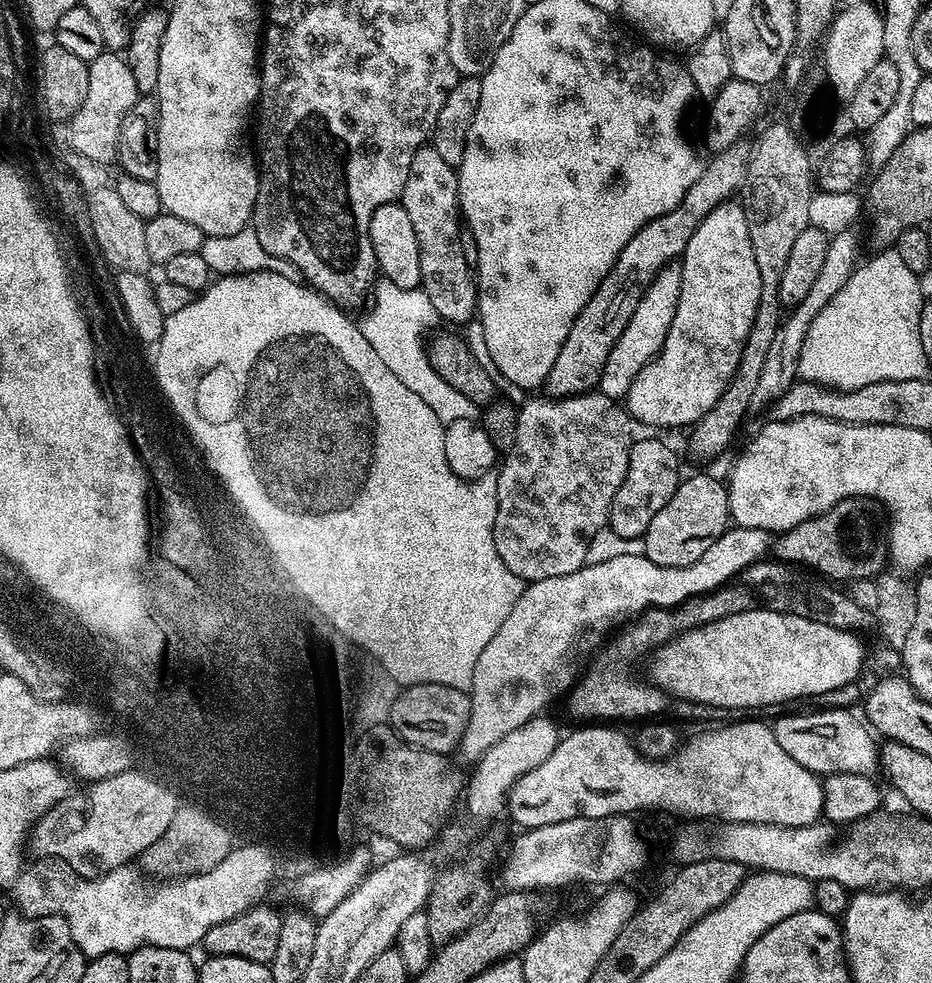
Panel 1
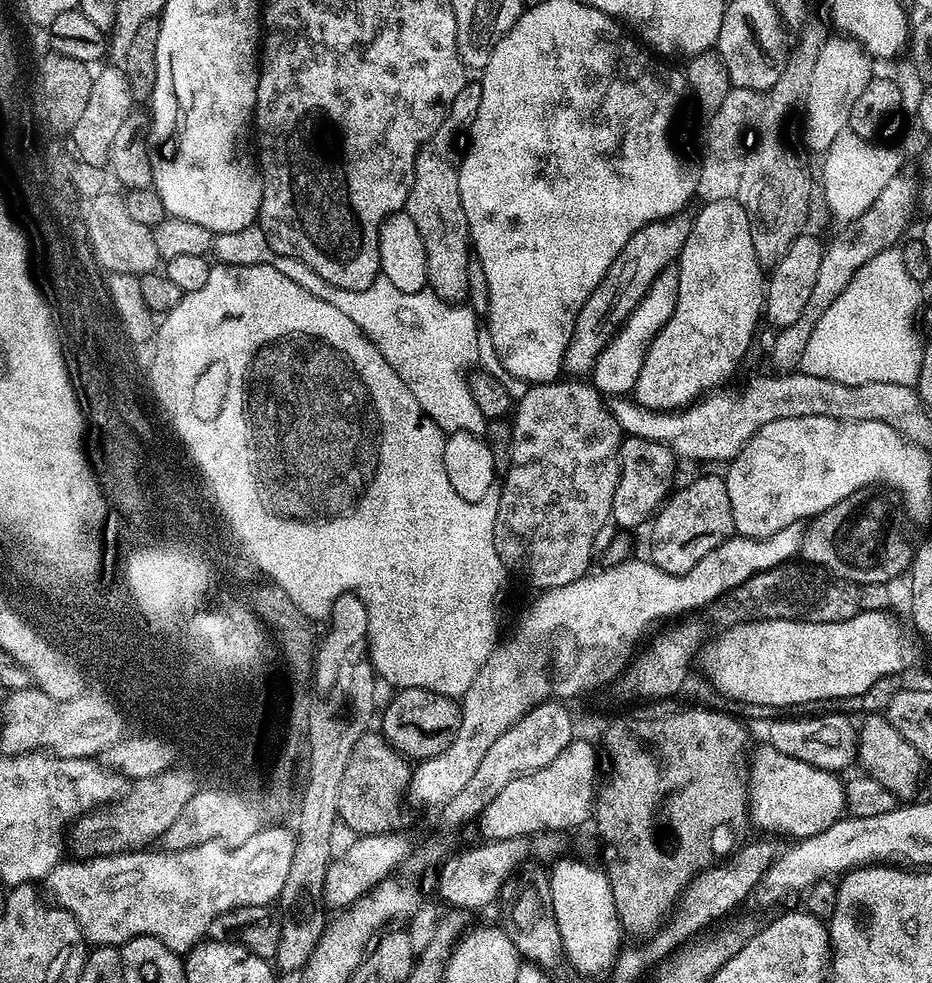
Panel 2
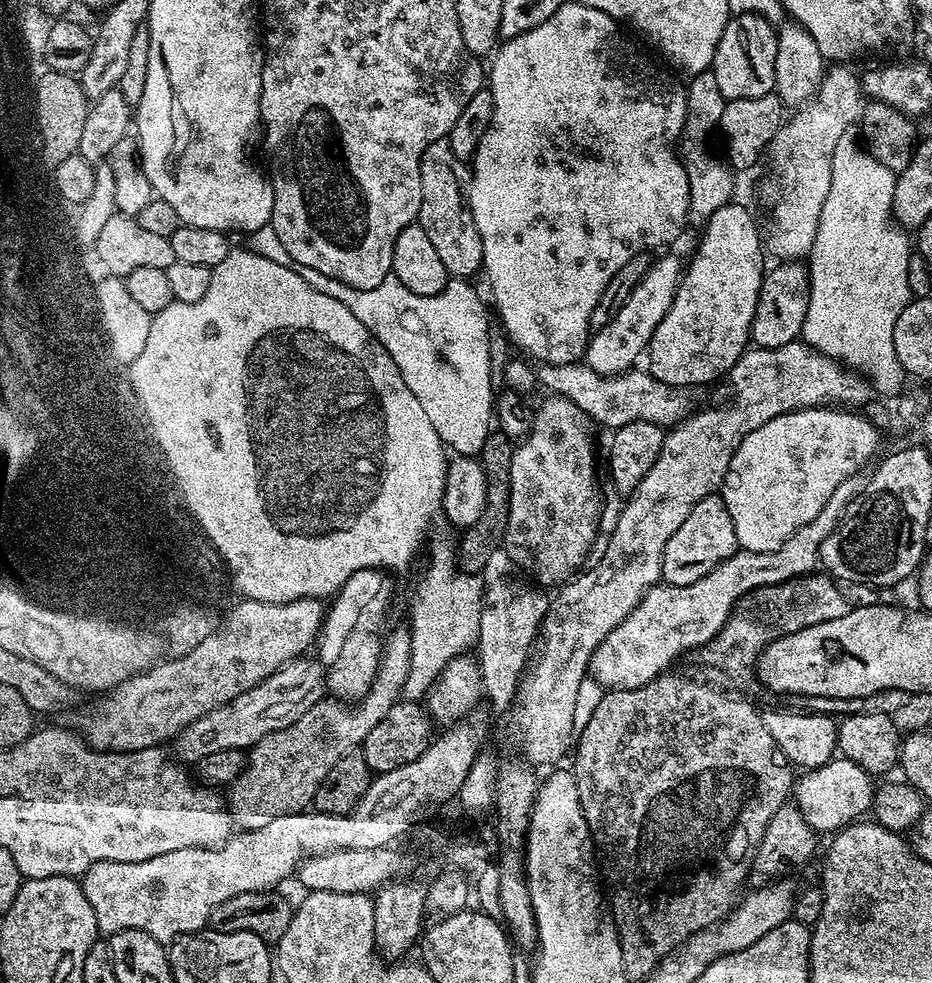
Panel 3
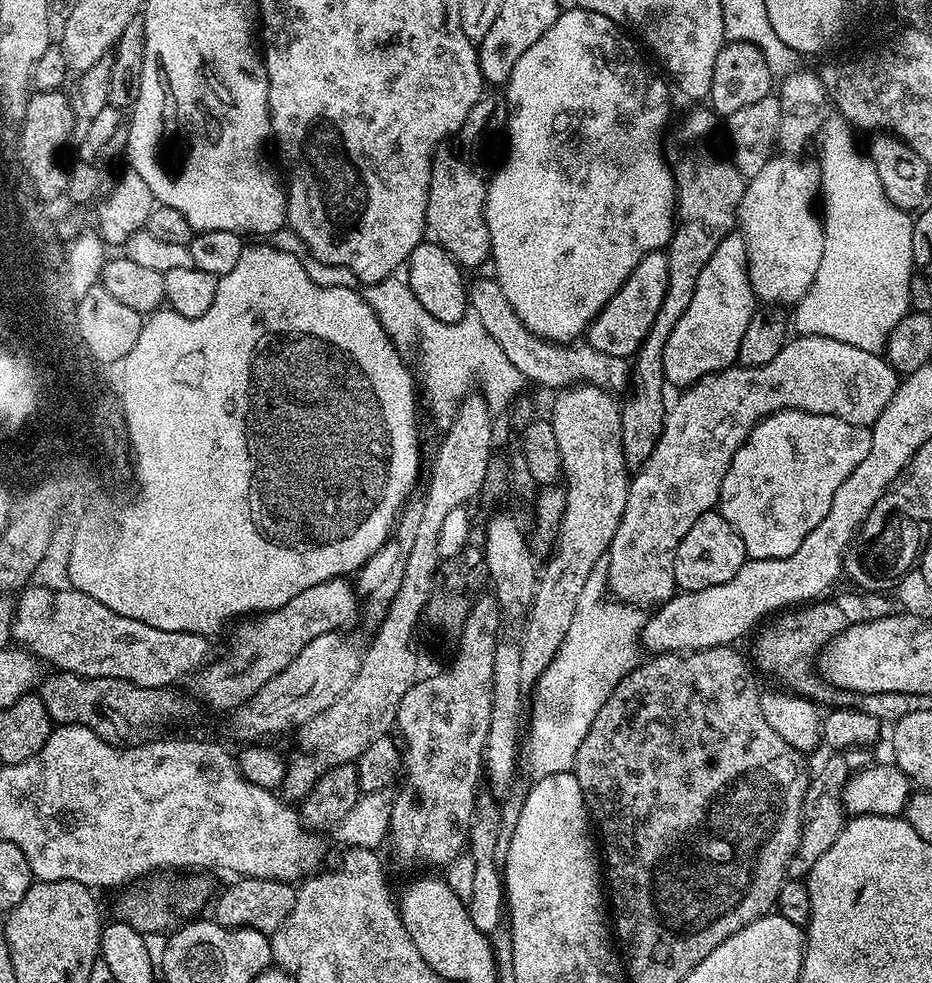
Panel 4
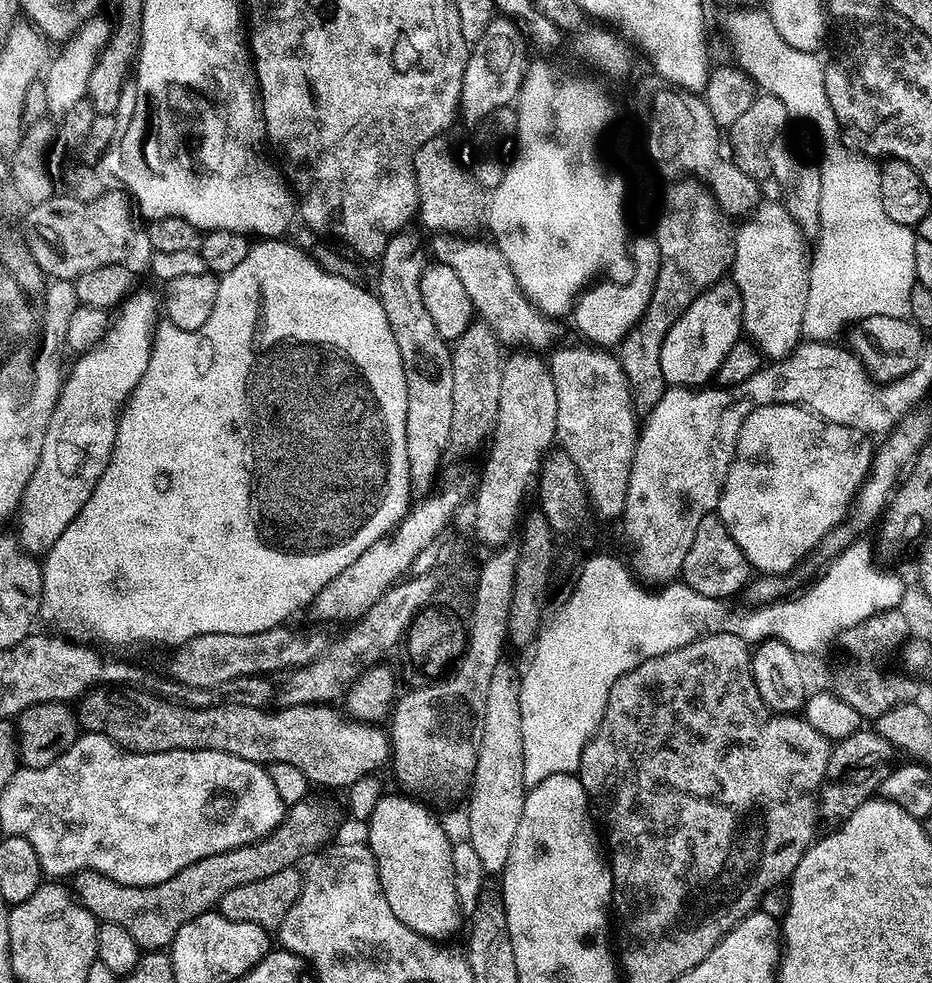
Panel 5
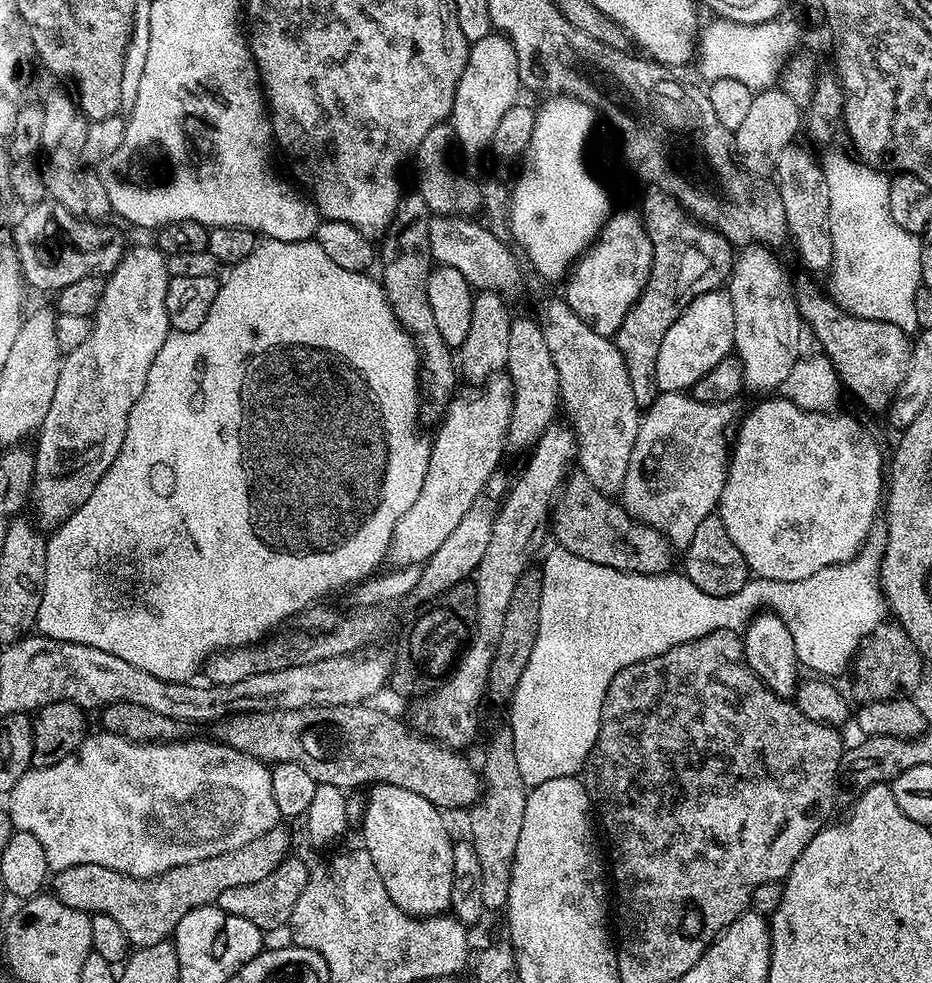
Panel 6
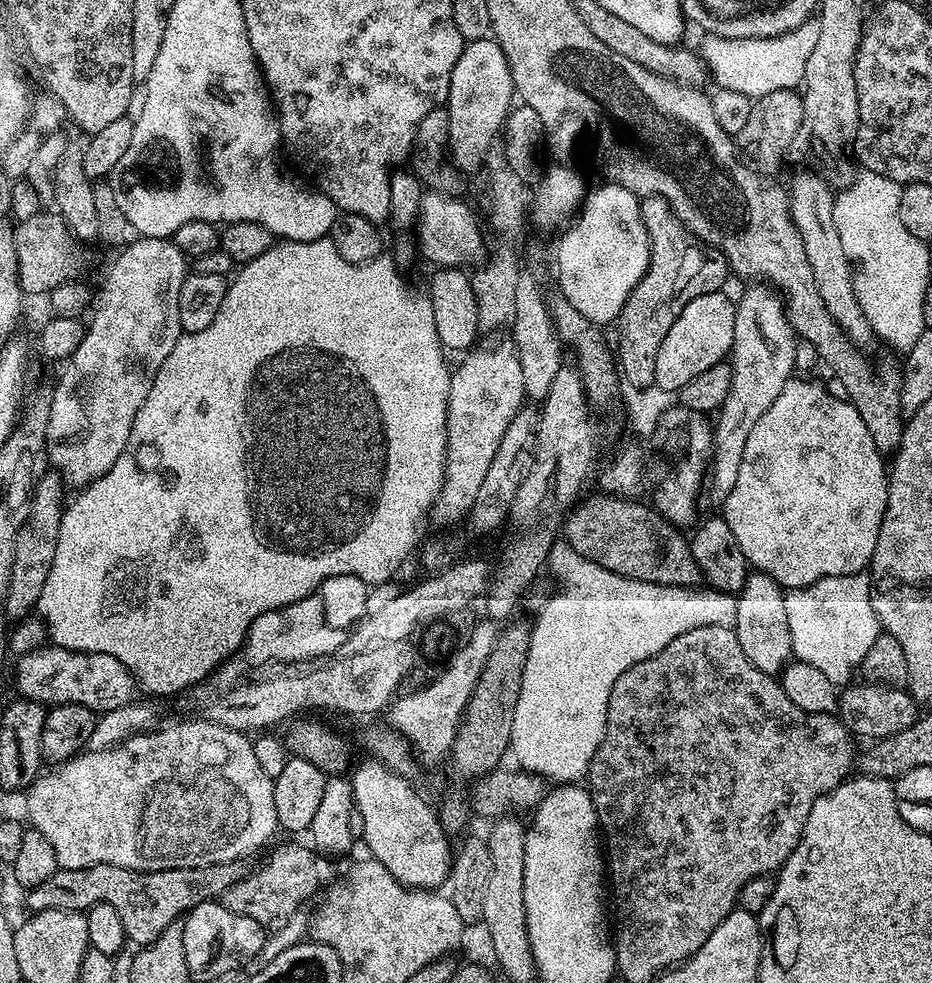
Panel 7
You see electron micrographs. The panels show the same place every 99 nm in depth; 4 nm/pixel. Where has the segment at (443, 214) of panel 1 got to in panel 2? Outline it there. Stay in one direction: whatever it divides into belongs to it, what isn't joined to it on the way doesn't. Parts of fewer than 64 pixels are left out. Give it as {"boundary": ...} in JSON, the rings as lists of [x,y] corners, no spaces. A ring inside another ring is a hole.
{"boundary":[[[431,146],[421,148],[414,162],[414,182],[408,195],[406,210],[422,234],[422,246],[426,246],[426,268],[428,270],[428,288],[449,302],[460,302],[468,292],[468,275],[474,272],[474,249],[472,235],[468,232],[466,210],[462,210],[462,194],[458,194],[458,168],[448,161],[445,153]]]}

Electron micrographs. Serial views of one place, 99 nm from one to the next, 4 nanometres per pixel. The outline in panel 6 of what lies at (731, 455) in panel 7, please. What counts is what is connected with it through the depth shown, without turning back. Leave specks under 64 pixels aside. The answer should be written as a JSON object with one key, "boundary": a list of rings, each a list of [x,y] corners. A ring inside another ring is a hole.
{"boundary":[[[748,246],[744,253],[735,257],[732,274],[726,284],[726,291],[732,295],[734,302],[734,352],[744,363],[744,382],[751,388],[779,389],[782,381],[794,370],[800,352],[800,306],[797,303],[797,293],[794,291],[794,280],[788,277],[784,264],[768,248],[764,246]]]}

